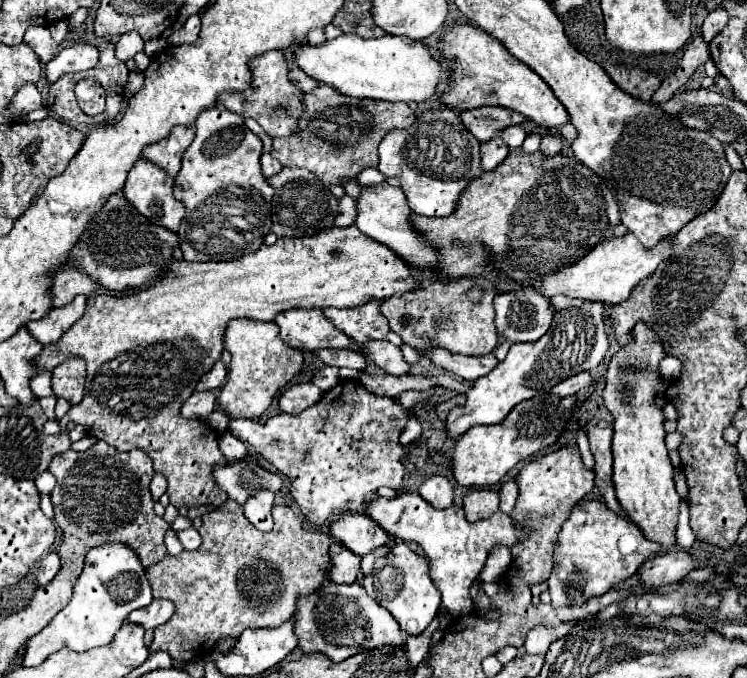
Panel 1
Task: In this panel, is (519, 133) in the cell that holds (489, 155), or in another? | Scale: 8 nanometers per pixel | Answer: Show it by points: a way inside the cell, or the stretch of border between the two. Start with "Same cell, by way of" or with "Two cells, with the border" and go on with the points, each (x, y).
Two cells, with the border (499, 136), (504, 140), (504, 143), (508, 145), (508, 147), (511, 150)

